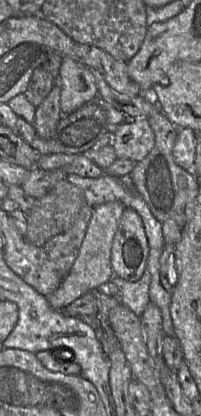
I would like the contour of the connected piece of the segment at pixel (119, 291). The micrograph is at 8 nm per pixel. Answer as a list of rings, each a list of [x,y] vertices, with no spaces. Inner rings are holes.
[[[146,270],[143,276],[135,281],[128,282],[114,277],[102,290],[108,295],[116,297],[122,304],[137,316],[140,316],[150,303],[149,287],[151,275]]]

